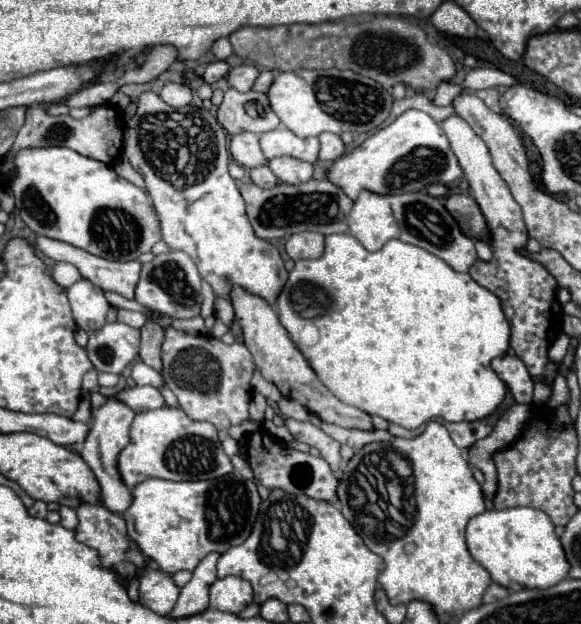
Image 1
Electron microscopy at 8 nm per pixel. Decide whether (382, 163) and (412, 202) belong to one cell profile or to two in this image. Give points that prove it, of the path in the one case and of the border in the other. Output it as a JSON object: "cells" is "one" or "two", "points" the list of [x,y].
{"cells":"two","points":[[353,200],[356,200],[360,191],[364,189],[372,191],[372,193],[379,193],[380,195],[426,191]]}

